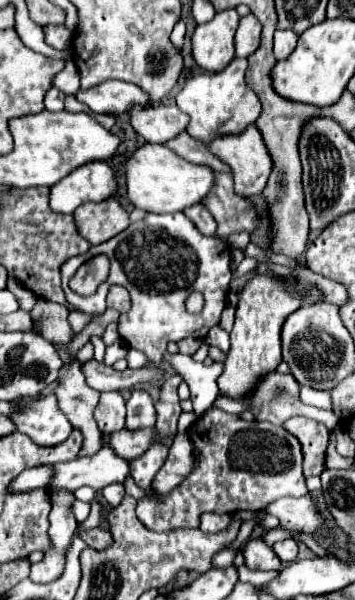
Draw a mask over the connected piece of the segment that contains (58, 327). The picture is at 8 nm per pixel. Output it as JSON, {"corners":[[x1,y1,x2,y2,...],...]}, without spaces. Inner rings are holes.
{"corners":[[38,298,36,306,32,308,30,314,32,314,32,318,42,318,40,336,50,340,52,344,66,348,70,344,70,340,76,336,68,324,68,310,62,304,54,304,54,302]]}

